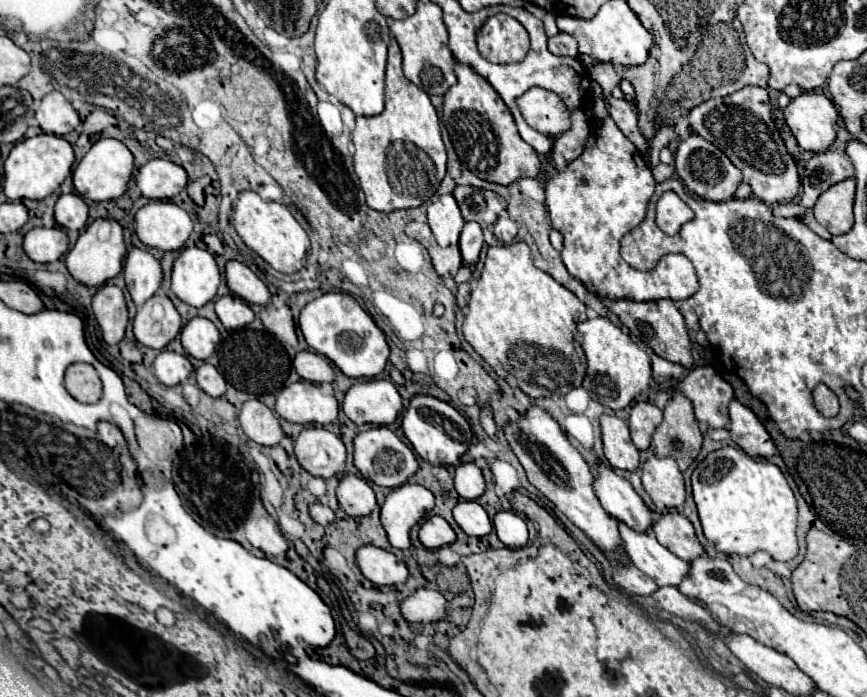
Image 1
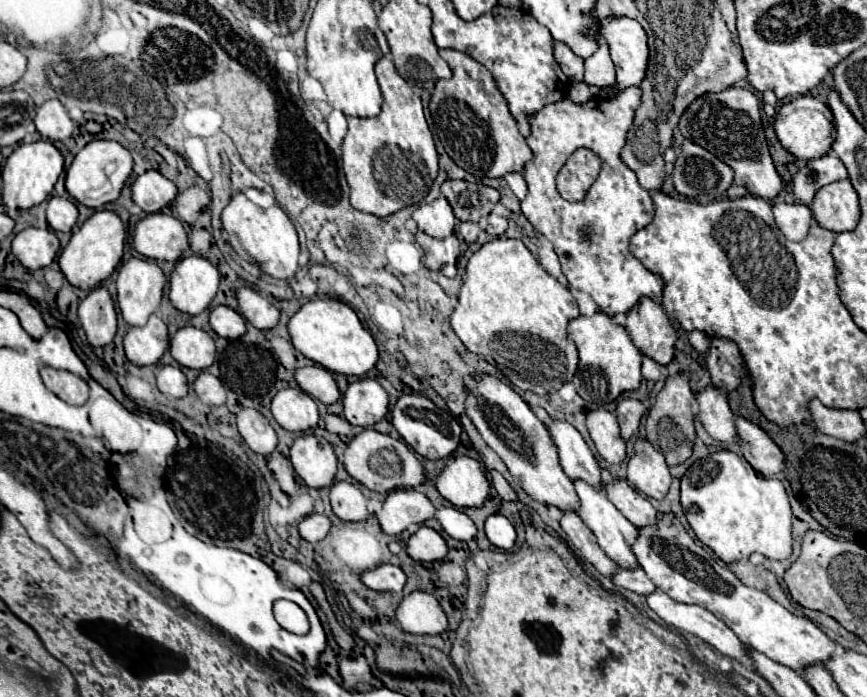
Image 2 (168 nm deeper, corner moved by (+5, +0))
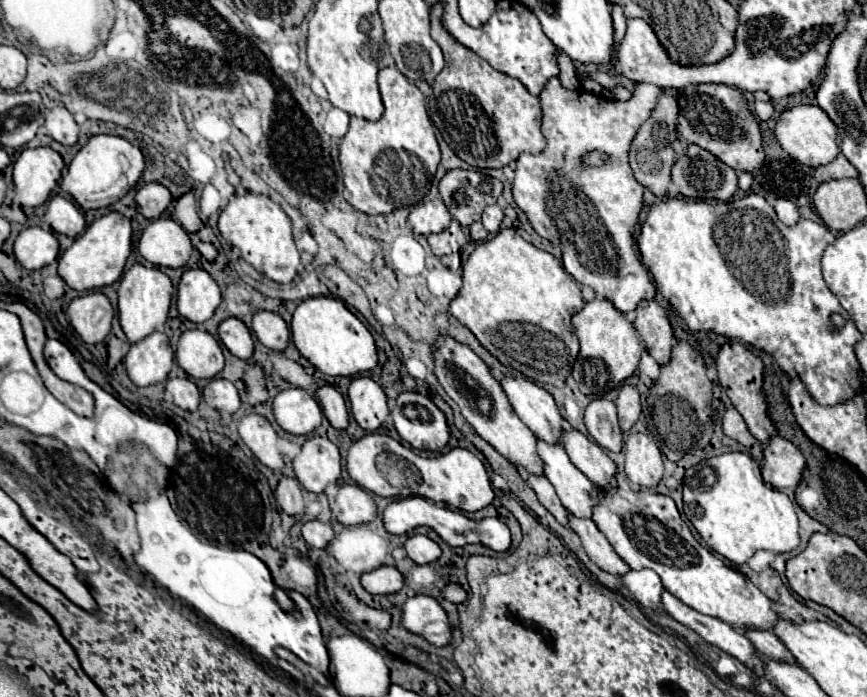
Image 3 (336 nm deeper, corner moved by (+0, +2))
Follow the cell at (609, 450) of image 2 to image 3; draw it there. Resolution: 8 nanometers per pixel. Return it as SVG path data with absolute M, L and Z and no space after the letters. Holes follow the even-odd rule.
M594 398L584 412L584 424L590 438L604 450L620 452L622 432L616 418L616 404L604 398Z

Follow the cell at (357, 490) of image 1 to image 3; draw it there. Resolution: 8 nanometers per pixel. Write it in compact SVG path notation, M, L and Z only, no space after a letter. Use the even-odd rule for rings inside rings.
M344 484L338 488L332 512L340 524L354 526L354 524L372 522L376 518L376 504L368 496L368 492L362 490L360 486Z

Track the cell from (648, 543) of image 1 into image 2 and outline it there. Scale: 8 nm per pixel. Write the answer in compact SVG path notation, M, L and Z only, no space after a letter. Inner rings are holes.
M577 480L575 482L575 490L577 490L577 496L581 500L581 508L579 508L579 516L581 520L593 530L593 534L597 536L599 540L599 546L605 550L605 554L609 558L613 558L621 568L627 568L627 570L639 570L641 564L637 562L637 556L633 554L633 542L637 542L637 528L609 502L609 498L605 498L605 494L593 490L589 484Z

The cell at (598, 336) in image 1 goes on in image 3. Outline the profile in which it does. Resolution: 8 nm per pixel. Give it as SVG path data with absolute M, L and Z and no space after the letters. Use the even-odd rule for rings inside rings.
M594 298L592 302L586 302L584 308L572 316L572 326L580 340L580 354L572 366L572 376L578 382L582 394L606 394L634 374L640 362L642 342L632 322L628 322L628 318L620 310L616 310L610 300Z

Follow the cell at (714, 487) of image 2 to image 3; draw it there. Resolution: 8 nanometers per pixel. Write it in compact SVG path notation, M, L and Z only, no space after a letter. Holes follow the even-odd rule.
M744 452L704 460L684 476L684 514L700 538L732 564L746 564L754 552L792 552L798 544L798 517L792 500L766 484L758 462Z

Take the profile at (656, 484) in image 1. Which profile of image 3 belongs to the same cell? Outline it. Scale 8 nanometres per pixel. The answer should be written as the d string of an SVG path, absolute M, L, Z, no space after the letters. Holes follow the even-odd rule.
M630 432L624 442L624 452L626 452L624 464L626 476L634 484L654 488L664 474L662 452L658 444L644 432Z

